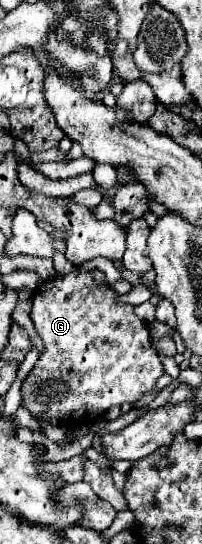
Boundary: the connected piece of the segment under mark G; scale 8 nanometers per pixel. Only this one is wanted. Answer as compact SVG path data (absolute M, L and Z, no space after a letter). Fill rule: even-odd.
M93 269L75 271L65 277L53 277L41 281L33 295L31 319L39 337L45 343L45 351L39 355L35 367L21 383L23 407L31 411L35 419L51 421L95 421L103 417L113 405L135 403L143 393L151 391L155 381L165 373L157 351L151 345L149 325L135 315L133 305L121 305L119 293L105 283L95 281Z

